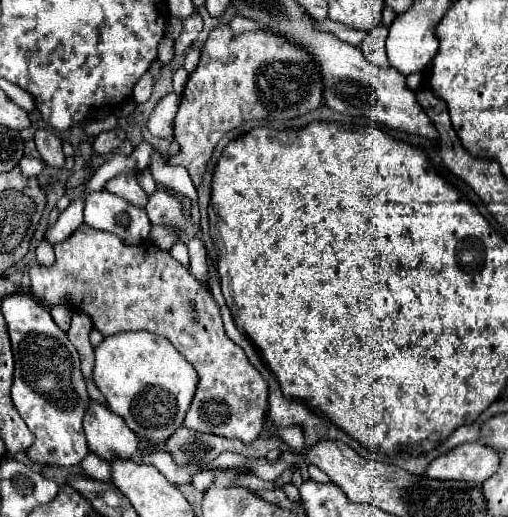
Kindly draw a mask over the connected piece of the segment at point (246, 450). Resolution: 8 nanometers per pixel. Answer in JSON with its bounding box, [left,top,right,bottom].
[166,427,290,463]

